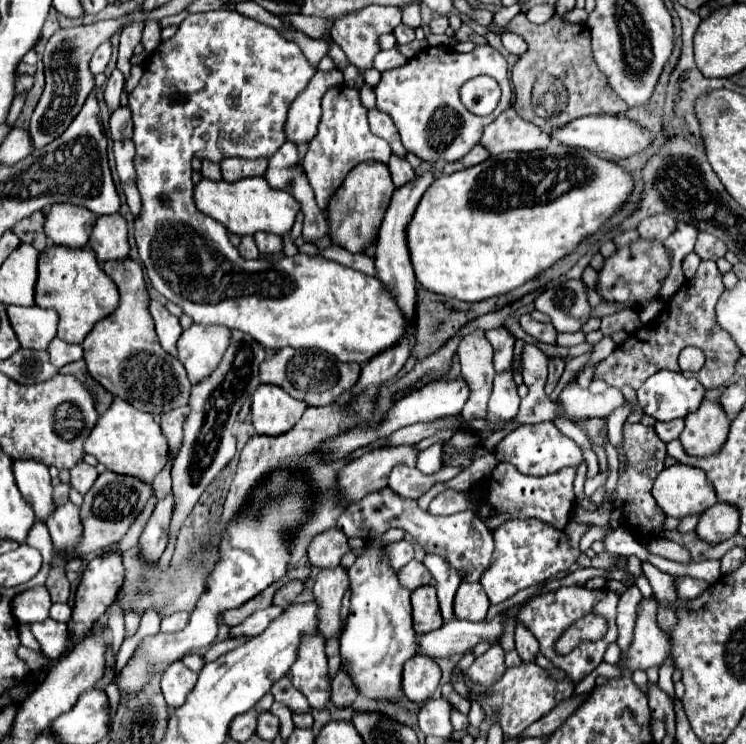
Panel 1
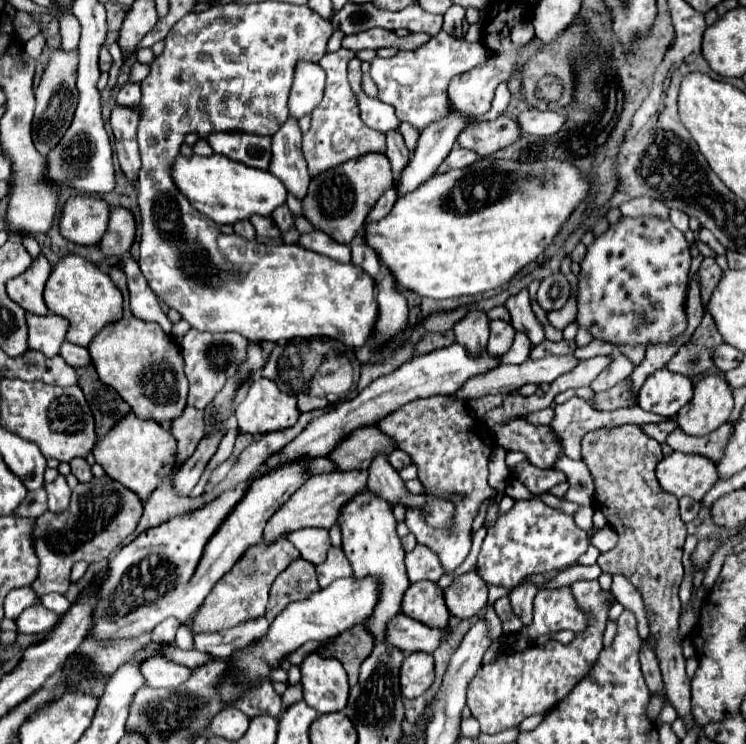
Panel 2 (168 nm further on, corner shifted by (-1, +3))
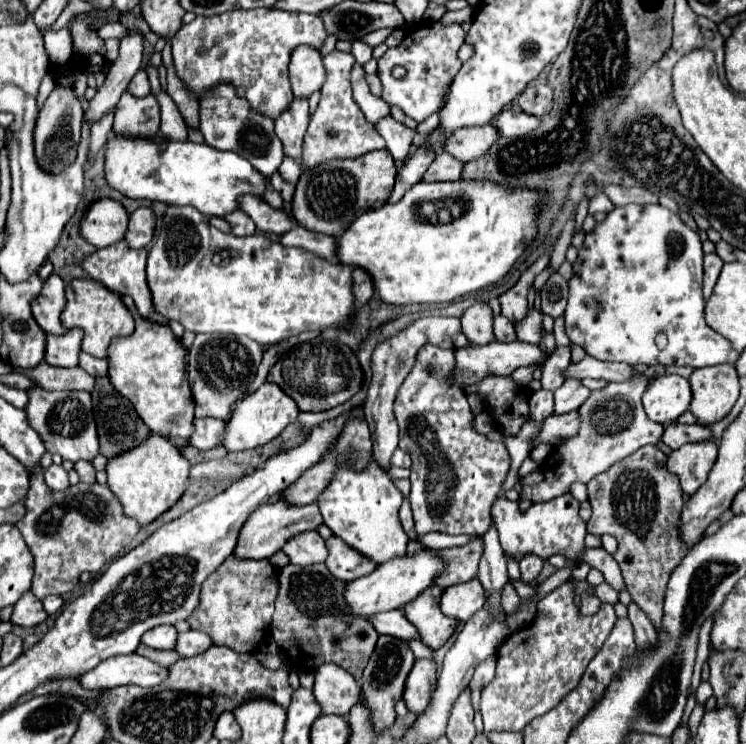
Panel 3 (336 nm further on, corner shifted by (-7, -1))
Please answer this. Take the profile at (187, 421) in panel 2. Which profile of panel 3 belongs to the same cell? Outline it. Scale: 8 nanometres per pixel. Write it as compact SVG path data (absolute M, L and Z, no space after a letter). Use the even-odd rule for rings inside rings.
M197 418L195 420L195 432L189 438L189 444L199 450L211 450L221 446L223 442L223 420L215 418Z

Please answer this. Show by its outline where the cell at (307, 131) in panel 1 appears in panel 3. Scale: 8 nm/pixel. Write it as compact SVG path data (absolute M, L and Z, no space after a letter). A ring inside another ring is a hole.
M297 46L291 52L289 62L289 80L293 94L299 94L299 98L309 98L315 90L321 90L323 78L325 70L319 52L313 46Z

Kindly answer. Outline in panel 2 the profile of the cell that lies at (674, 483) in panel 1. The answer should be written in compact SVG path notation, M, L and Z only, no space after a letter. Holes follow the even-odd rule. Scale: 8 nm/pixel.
M673 452L657 464L657 480L663 492L677 498L689 496L697 502L715 486L719 480L717 468L713 462L699 454L681 454Z

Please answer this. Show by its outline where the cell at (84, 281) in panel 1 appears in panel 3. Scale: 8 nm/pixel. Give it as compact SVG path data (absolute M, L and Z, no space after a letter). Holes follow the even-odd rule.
M81 278L67 284L67 306L61 314L61 322L67 330L81 328L85 332L83 352L95 358L107 358L107 348L111 340L117 336L131 336L135 330L133 316L121 302L121 298L117 294L111 294L109 290L103 290L99 282L91 282L89 278Z

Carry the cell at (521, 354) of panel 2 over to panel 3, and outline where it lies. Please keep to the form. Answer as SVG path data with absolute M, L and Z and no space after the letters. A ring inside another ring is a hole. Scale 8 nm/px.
M535 308L527 312L527 318L515 322L515 332L517 338L523 342L539 342L541 340L541 330L543 330L543 314Z

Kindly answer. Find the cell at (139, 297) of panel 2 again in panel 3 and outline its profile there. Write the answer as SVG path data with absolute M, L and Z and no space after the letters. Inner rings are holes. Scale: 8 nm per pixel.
M121 240L113 246L95 250L93 254L85 256L81 262L81 268L85 270L85 274L91 280L101 282L113 294L131 296L139 314L149 314L149 312L153 312L153 306L151 306L151 292L149 292L147 278L145 278L145 262L147 262L147 250L145 248L133 250L133 248L129 248L129 244L125 240Z

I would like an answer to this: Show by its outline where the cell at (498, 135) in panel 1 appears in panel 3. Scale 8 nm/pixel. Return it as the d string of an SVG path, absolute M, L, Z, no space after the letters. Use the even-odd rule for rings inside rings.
M463 126L453 130L451 134L445 134L443 138L443 150L455 156L461 162L477 160L481 154L487 152L487 148L499 138L499 132L495 126Z

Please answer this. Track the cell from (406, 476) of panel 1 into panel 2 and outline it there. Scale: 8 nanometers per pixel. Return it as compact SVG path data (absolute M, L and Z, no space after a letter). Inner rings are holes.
M393 450L393 454L389 454L387 460L389 460L389 464L391 464L395 470L403 470L403 468L411 466L409 454L405 454L405 452L401 452L401 450Z

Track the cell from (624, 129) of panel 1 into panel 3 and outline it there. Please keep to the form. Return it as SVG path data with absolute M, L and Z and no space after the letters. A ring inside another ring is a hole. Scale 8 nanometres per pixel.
M503 110L493 120L493 126L499 130L501 136L521 136L535 130L535 126L539 126L539 118L521 110Z

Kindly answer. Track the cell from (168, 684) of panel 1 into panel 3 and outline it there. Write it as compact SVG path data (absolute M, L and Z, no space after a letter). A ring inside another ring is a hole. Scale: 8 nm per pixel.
M127 654L127 656L107 658L95 670L81 674L79 684L85 690L101 690L101 688L107 690L107 688L117 688L123 684L151 688L163 682L163 678L167 678L165 666L155 666L151 660L143 656Z

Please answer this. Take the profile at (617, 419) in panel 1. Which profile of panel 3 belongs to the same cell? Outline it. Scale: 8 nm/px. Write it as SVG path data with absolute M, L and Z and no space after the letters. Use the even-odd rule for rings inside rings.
M705 254L705 282L703 282L703 296L705 300L711 296L713 286L717 282L717 276L721 272L723 260L717 254Z

